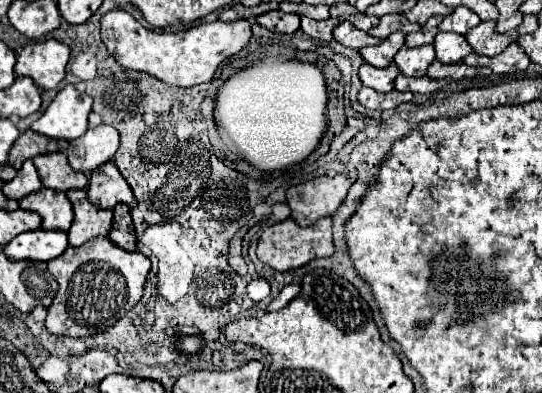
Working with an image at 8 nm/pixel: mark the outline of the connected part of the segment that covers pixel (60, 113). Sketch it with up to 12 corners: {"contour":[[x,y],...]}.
{"contour":[[65,85],[31,129],[73,141],[87,131],[87,93]]}

